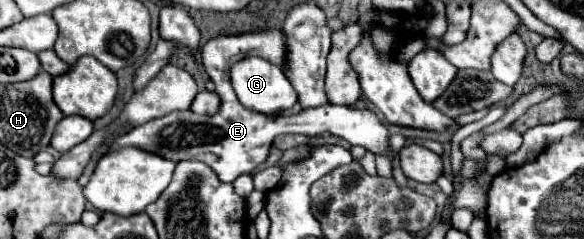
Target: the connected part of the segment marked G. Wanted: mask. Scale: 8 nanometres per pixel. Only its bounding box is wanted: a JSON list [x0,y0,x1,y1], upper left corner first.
[230,56,298,114]

